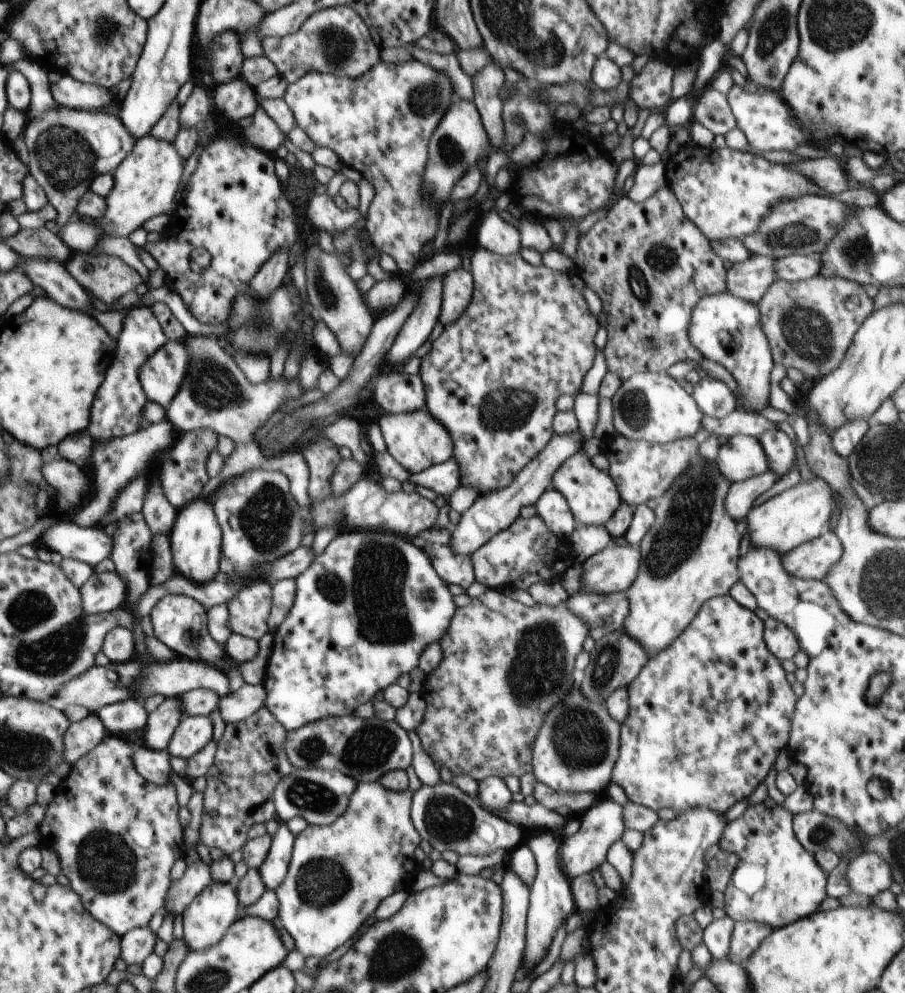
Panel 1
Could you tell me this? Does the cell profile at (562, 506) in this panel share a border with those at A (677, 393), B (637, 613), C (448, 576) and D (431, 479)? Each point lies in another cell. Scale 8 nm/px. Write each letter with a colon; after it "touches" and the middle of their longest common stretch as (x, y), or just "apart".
A: apart
B: apart
C: apart
D: apart

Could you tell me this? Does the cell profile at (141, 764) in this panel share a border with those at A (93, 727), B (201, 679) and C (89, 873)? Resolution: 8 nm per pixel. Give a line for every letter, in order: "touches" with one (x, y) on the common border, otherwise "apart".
A: apart
B: apart
C: touches (142, 775)

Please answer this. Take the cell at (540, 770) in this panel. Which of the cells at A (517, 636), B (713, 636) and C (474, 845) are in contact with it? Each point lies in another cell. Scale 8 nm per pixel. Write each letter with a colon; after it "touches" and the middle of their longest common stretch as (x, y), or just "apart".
A: touches (542, 724)
B: touches (618, 753)
C: apart

